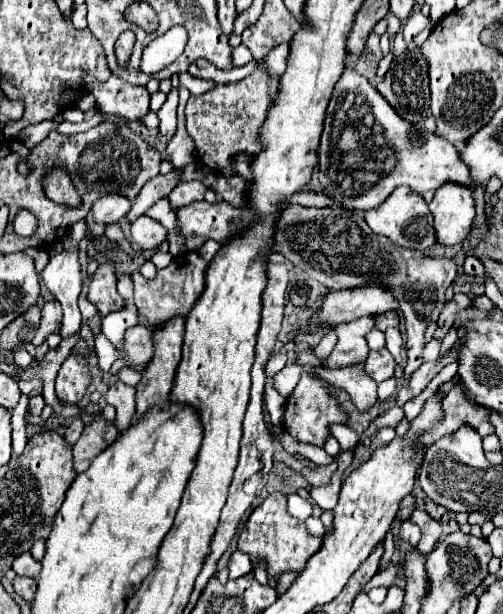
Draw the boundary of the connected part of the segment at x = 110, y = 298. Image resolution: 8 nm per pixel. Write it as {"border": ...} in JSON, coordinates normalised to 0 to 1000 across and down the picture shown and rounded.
{"border":[[[225,428],[201,432],[181,454],[173,487],[193,500],[201,516],[249,500],[249,487],[233,477],[229,461],[233,461],[233,451],[229,451],[229,432]]]}

